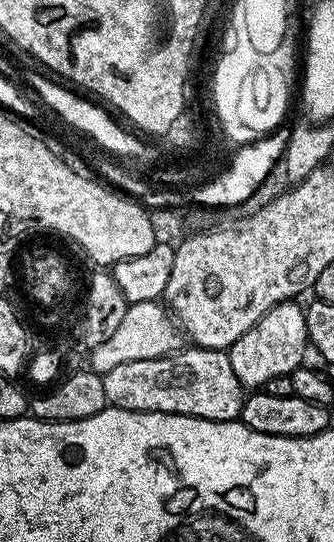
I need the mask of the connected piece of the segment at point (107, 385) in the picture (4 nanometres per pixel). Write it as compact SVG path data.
M196 345L186 346L172 355L115 365L115 369L101 375L101 380L105 402L110 407L190 415L216 423L234 422L241 414L246 396L239 377L235 377L235 369L231 369L228 350Z

